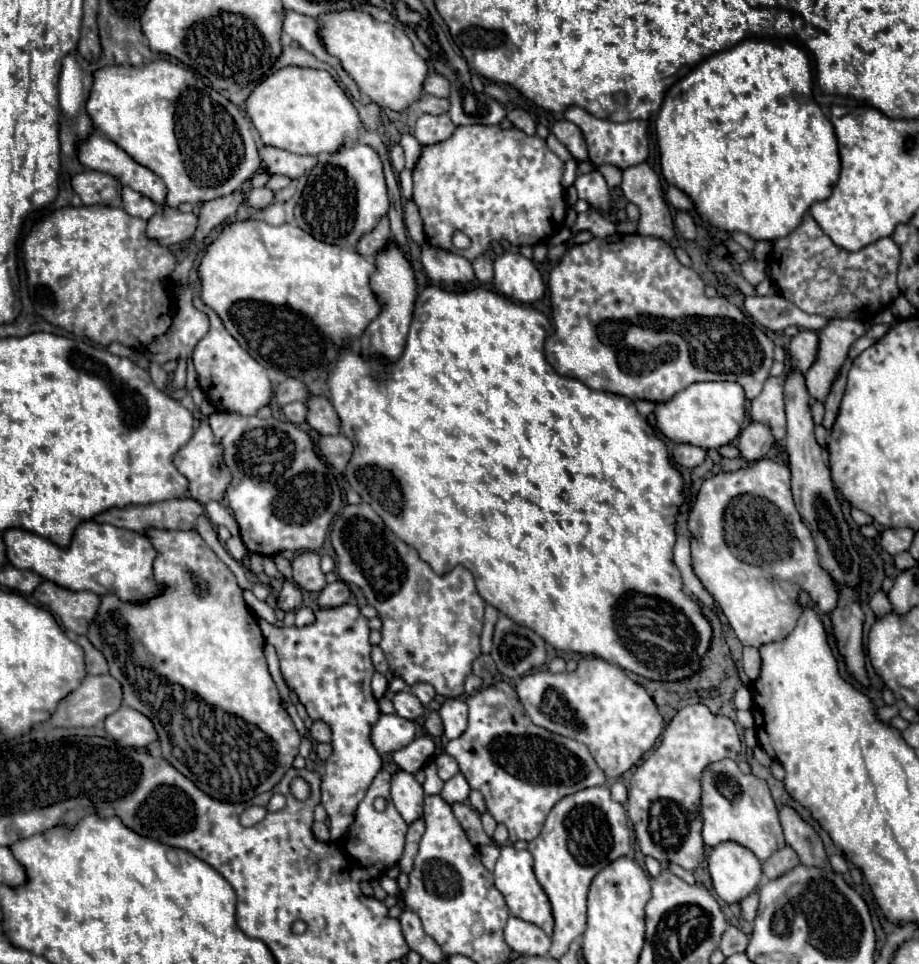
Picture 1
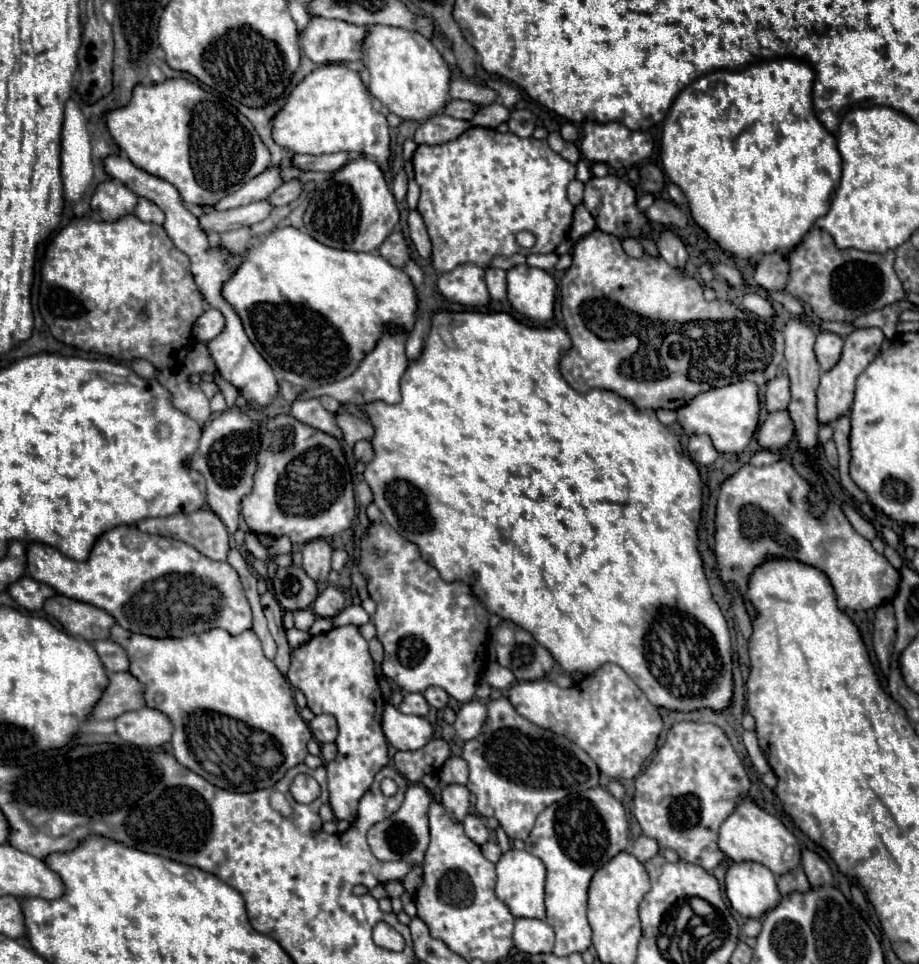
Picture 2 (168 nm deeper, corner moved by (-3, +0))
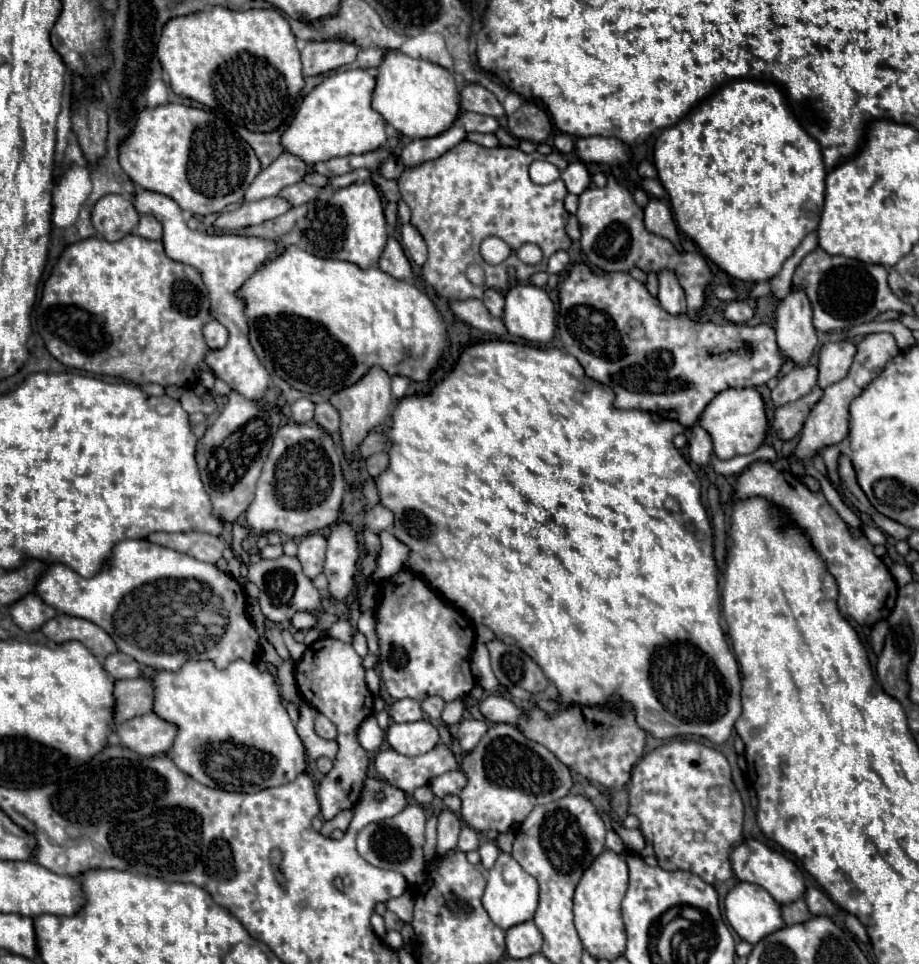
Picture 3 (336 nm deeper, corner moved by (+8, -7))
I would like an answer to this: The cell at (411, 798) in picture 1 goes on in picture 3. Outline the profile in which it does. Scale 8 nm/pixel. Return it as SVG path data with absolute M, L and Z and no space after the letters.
M408 803L398 815L386 819L382 825L386 827L374 827L366 825L356 839L358 853L380 869L392 869L406 877L410 887L418 887L424 883L424 859L422 859L422 845L424 845L424 823L426 815L424 809L418 803Z

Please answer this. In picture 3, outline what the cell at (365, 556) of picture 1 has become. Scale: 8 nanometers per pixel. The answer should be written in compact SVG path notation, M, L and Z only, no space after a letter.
M398 571L386 579L382 599L376 607L376 635L380 645L380 677L386 691L394 699L410 697L414 701L424 701L428 695L438 695L444 701L456 701L466 699L476 685L468 661L474 645L470 621L458 609L442 601L420 577L412 575L410 571Z

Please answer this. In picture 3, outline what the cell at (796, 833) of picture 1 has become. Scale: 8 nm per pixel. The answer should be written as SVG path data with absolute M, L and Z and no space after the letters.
M808 887L806 893L804 893L804 899L806 899L806 905L808 905L812 915L828 915L828 917L832 917L836 913L834 903L818 887Z

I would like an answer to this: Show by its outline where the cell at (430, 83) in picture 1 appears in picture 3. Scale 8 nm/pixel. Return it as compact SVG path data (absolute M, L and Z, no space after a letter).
M474 83L464 85L460 89L460 109L480 113L480 115L492 115L492 117L504 115L504 109L498 103L498 99L494 97L494 93L490 93L482 85L474 85Z

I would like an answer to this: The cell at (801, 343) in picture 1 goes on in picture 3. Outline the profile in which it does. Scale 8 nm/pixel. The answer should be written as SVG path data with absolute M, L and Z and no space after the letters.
M824 343L818 351L818 387L824 389L836 381L840 381L852 363L852 355L856 353L854 343Z

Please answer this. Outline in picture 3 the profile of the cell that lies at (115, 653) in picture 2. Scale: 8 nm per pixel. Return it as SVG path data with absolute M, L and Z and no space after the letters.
M120 651L108 655L102 659L102 667L112 679L132 679L140 675L140 665L130 655L124 655Z

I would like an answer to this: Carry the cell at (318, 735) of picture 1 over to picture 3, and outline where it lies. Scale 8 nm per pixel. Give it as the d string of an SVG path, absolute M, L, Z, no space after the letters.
M320 713L314 719L314 731L322 739L336 739L336 727L324 715L320 715Z

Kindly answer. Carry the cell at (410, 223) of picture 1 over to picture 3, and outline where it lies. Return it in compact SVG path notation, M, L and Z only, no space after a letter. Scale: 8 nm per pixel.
M402 225L402 245L404 245L404 251L408 255L410 261L414 261L416 265L424 265L426 263L426 243L422 239L422 235L410 225Z

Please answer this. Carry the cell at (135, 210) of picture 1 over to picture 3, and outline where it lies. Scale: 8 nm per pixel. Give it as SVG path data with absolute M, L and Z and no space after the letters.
M140 215L140 223L136 225L134 233L140 235L140 237L146 237L146 239L160 241L160 237L162 237L162 225L152 215Z

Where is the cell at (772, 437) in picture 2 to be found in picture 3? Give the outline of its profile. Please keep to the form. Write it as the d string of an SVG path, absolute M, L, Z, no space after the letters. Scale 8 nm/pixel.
M816 387L816 389L812 389L812 393L800 397L798 401L788 403L784 407L778 407L774 411L772 429L774 429L774 433L780 441L788 441L788 439L792 439L794 435L800 433L806 415L814 407L814 403L820 399L820 395L822 395L822 389Z

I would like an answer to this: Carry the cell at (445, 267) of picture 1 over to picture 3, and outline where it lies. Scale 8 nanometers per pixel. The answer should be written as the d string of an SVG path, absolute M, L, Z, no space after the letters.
M450 299L448 307L452 309L452 313L456 317L460 317L462 321L474 325L480 331L486 333L494 333L498 337L506 335L506 327L502 323L502 319L496 319L490 315L490 311L484 307L484 303L480 299Z

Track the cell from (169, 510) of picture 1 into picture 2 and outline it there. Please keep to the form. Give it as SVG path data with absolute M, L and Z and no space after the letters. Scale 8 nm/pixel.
M197 510L193 514L175 514L167 518L149 518L137 524L141 532L171 536L195 546L211 560L227 560L229 534L225 542L225 526L211 510Z

